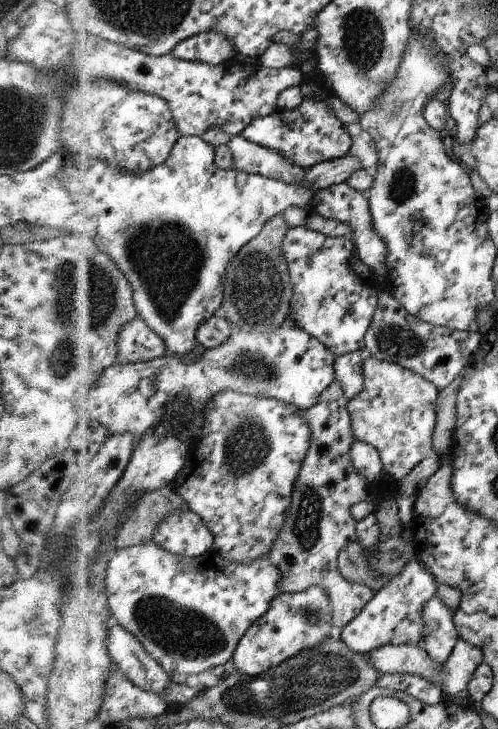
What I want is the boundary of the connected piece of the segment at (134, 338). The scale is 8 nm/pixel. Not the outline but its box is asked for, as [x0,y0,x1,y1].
[119,316,170,364]

